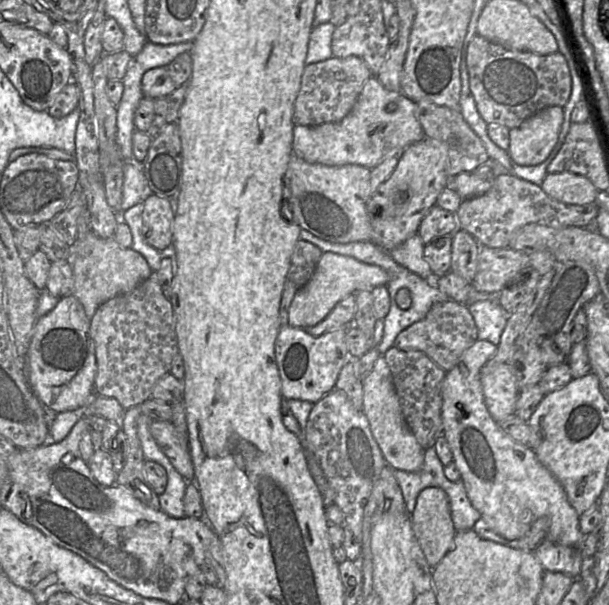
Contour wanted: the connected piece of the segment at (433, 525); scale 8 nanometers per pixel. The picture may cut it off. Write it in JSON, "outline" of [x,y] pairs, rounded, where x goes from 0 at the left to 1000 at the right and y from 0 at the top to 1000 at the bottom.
{"outline":[[[721,805],[695,808],[673,858],[698,924],[713,939],[737,911],[749,883],[732,815]]]}

